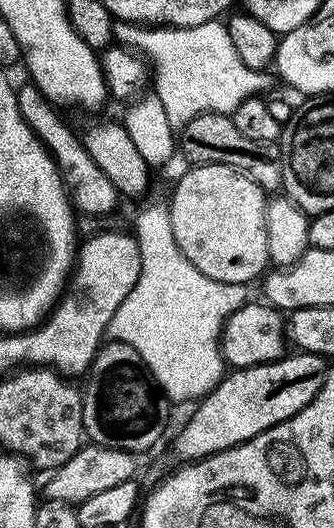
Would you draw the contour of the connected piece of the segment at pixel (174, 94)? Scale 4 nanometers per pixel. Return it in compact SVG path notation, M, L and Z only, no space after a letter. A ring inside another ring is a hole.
M215 21L204 25L191 27L163 27L161 25L147 25L145 23L113 24L113 42L119 47L126 47L148 60L152 68L152 91L160 97L164 110L168 112L168 125L181 129L192 121L192 117L203 115L209 111L232 113L245 99L261 96L262 91L269 89L276 83L275 76L269 70L253 71L240 61L236 48L232 45L232 37L228 37L225 22Z

